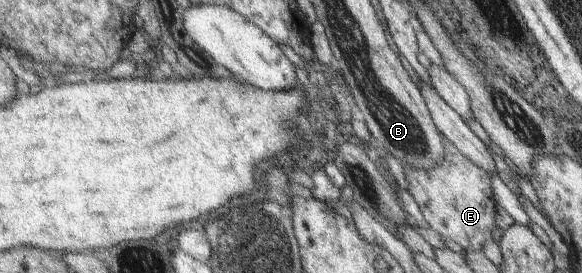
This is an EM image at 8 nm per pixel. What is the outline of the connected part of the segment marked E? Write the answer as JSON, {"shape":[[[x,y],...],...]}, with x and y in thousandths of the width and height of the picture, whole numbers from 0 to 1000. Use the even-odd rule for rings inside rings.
{"shape":[[[766,495],[763,509],[770,524],[770,568],[763,575],[763,597],[749,604],[746,619],[691,601],[703,667],[701,700],[718,736],[727,791],[744,839],[802,919],[832,919],[832,894],[845,875],[852,832],[852,740],[844,648],[825,604],[797,568]]]}

